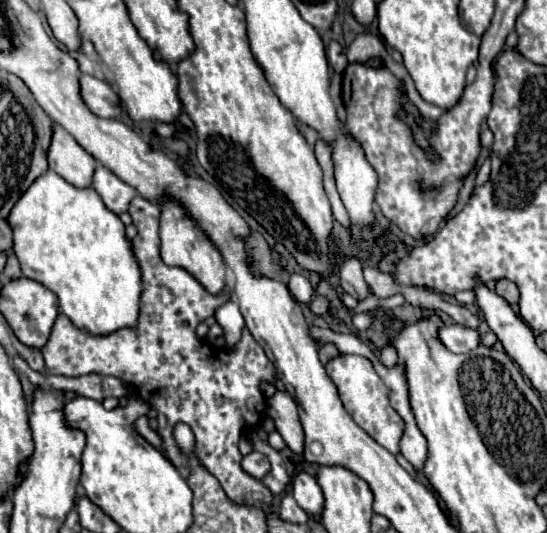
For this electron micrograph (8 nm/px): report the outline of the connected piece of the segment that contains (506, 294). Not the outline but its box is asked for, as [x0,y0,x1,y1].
[494,279,520,305]

